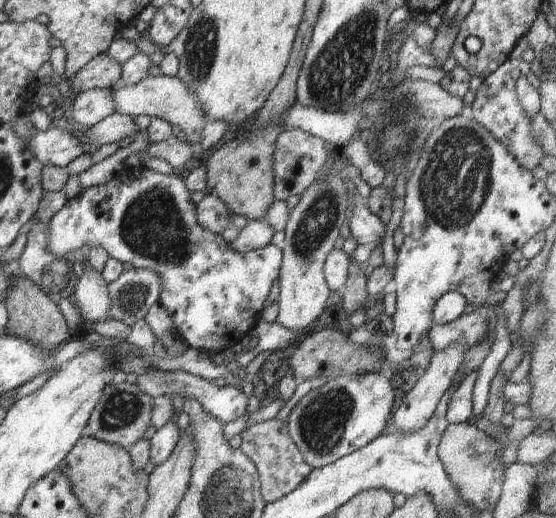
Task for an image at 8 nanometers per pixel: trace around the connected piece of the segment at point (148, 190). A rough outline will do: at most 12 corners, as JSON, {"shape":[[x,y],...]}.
{"shape":[[125,166],[50,220],[160,275],[176,337],[212,355],[261,318],[282,250],[205,230],[179,171]]}

